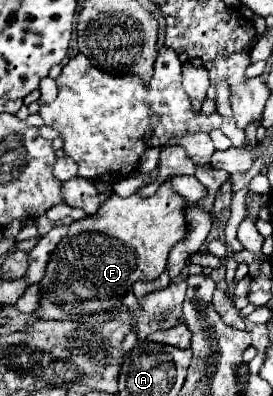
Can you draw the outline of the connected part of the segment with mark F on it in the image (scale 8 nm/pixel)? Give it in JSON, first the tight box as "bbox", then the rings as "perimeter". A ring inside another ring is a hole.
{"bbox":[37,178,187,324],"perimeter":[[[171,178],[159,184],[157,192],[153,196],[139,196],[131,194],[127,198],[121,198],[113,194],[107,198],[99,212],[95,216],[87,216],[83,220],[77,220],[69,226],[67,236],[59,242],[57,250],[53,252],[47,272],[41,280],[43,292],[41,292],[41,306],[37,314],[45,320],[73,320],[73,322],[91,322],[91,324],[103,324],[113,320],[117,314],[117,304],[123,300],[125,292],[137,282],[137,280],[155,280],[165,268],[167,268],[167,256],[171,248],[183,240],[187,234],[187,218],[185,218],[185,198],[177,194],[171,188]]]}

